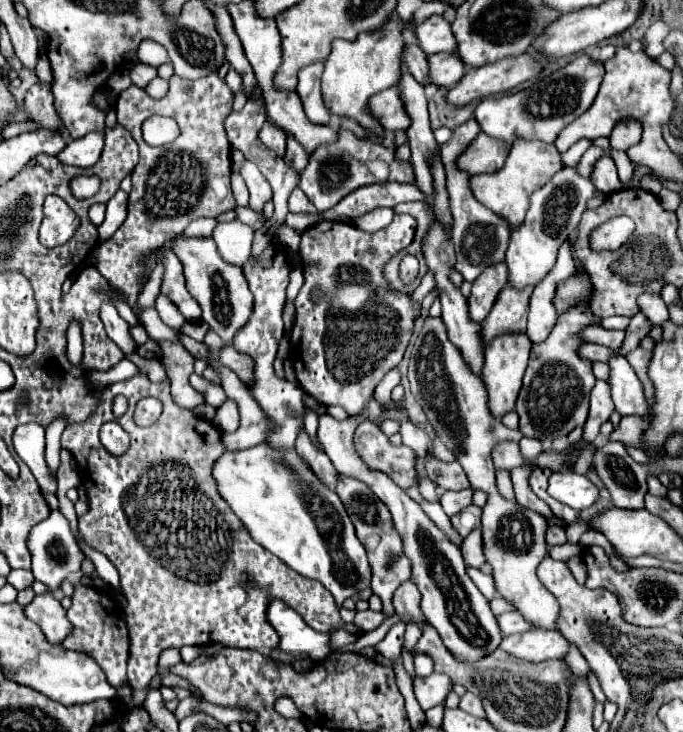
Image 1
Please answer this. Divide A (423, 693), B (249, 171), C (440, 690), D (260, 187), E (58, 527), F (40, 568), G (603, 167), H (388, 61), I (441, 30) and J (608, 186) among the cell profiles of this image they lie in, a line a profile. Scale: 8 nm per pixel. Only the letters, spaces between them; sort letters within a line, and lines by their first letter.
A C
B D
E F
G J
H
I

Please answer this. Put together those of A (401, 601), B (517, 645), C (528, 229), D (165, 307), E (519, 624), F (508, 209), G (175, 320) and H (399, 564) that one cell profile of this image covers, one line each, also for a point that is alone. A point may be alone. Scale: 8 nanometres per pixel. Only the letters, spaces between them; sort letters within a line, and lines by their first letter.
A
B
C
D G
E
F
H

